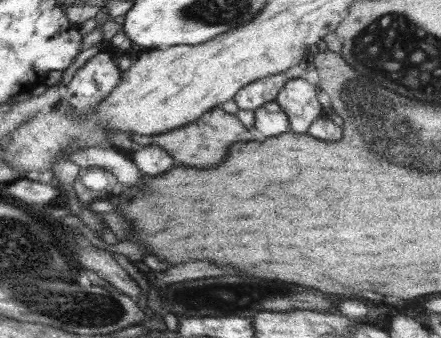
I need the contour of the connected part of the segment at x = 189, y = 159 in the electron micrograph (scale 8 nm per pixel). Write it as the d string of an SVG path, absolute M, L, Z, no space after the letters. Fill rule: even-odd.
M220 107L207 111L194 120L193 123L187 123L183 127L161 132L159 135L139 135L128 132L134 142L140 147L155 145L161 147L179 163L187 167L215 167L217 163L225 161L225 155L229 153L229 147L237 141L253 141L253 135L249 133L249 128L241 123L235 114L230 114Z

